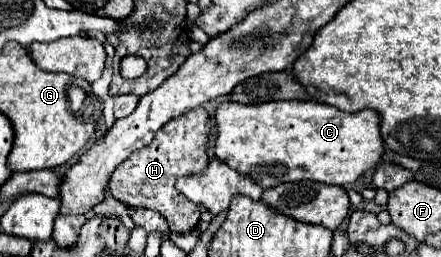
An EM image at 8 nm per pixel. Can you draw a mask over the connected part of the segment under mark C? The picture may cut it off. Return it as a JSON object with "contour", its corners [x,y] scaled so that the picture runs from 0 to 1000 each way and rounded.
{"contour":[[[512,393],[490,416],[485,463],[494,502],[485,611],[544,681],[567,689],[594,735],[612,735],[649,704],[726,704],[739,720],[789,720],[803,712],[825,665],[853,650],[871,595],[871,549],[862,533],[862,455],[839,424],[780,440],[753,409],[717,393],[612,393],[590,409]]]}

